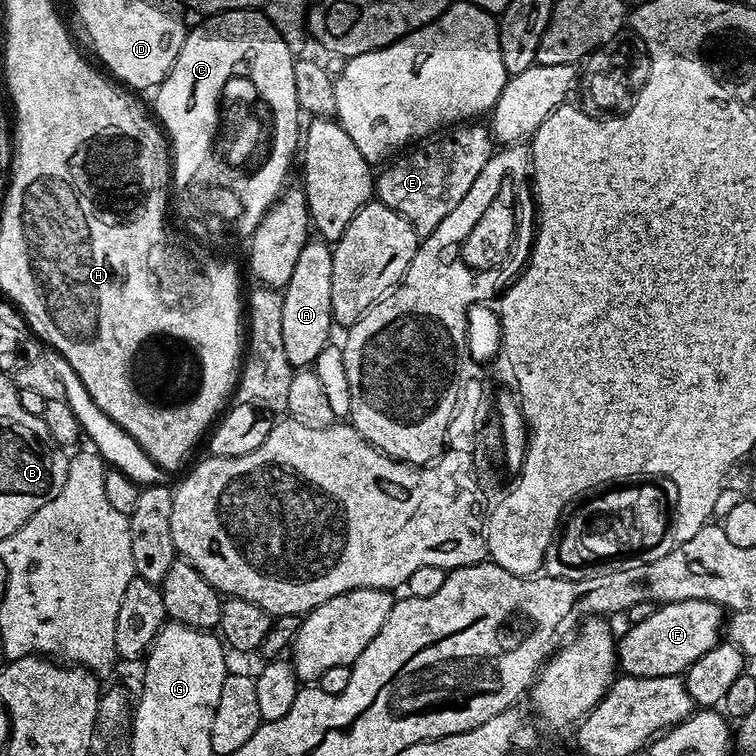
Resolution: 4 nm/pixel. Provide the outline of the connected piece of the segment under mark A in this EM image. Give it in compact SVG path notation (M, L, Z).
M309 238L298 254L294 274L282 289L282 346L286 346L286 358L290 358L293 369L304 370L315 365L318 354L330 343L328 336L334 329L330 294L334 278L334 262L329 241Z

